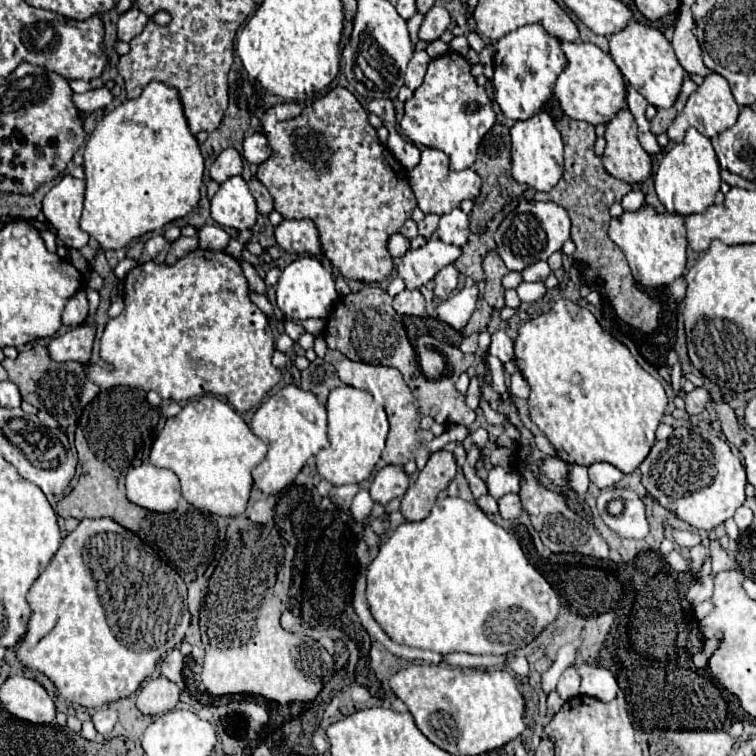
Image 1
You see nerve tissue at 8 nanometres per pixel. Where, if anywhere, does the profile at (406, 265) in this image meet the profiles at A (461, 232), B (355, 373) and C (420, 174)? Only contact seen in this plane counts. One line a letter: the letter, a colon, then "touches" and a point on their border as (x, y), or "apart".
A: touches (447, 243)
B: apart
C: apart

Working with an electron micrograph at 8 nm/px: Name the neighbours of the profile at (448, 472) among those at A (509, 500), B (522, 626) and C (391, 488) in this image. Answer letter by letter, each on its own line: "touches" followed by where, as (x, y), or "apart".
A: apart
B: touches (422, 519)
C: touches (407, 488)

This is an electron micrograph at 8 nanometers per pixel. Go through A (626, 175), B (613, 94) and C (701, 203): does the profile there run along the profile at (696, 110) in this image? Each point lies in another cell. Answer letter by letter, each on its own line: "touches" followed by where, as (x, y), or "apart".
A: apart
B: apart
C: touches (697, 131)

